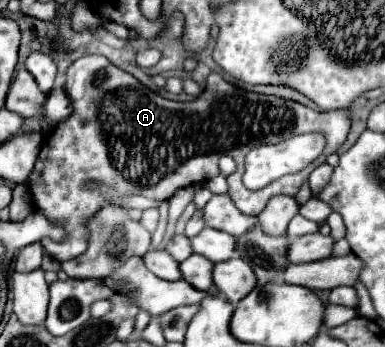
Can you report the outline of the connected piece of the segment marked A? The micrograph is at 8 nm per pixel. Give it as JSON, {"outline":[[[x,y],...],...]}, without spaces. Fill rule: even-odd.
{"outline":[[[101,55],[77,59],[67,69],[65,91],[71,99],[73,113],[47,135],[35,169],[27,179],[35,209],[49,221],[61,223],[69,233],[65,243],[55,243],[51,239],[41,241],[43,249],[57,261],[75,259],[85,253],[89,243],[87,221],[101,207],[117,205],[115,199],[123,195],[171,199],[177,189],[205,183],[219,175],[221,155],[231,155],[237,163],[235,173],[227,177],[229,195],[235,207],[245,215],[259,215],[273,195],[295,197],[311,171],[323,165],[331,153],[337,153],[351,129],[351,113],[347,109],[317,113],[295,101],[247,93],[223,81],[219,73],[207,77],[207,87],[195,101],[167,101]],[[313,131],[325,133],[327,139],[327,147],[315,165],[277,179],[259,191],[243,187],[243,159],[253,147],[279,143],[287,137]],[[87,183],[97,183],[109,191],[89,189]]]}

